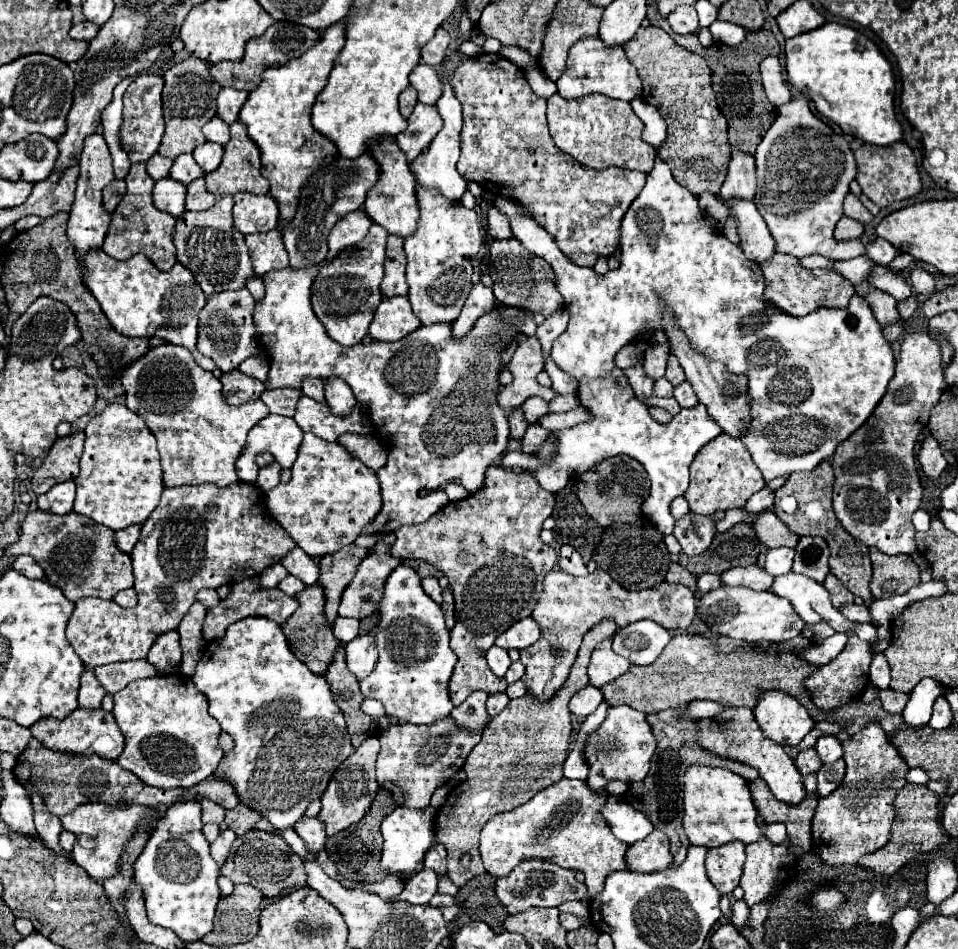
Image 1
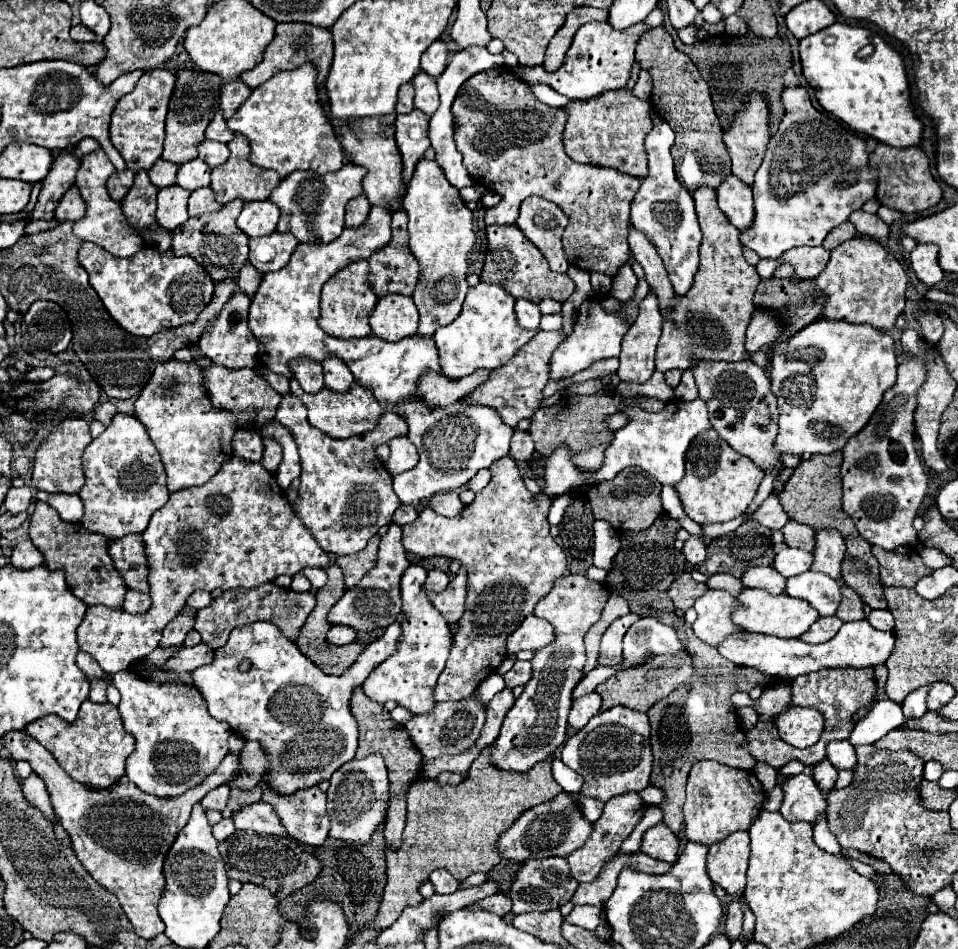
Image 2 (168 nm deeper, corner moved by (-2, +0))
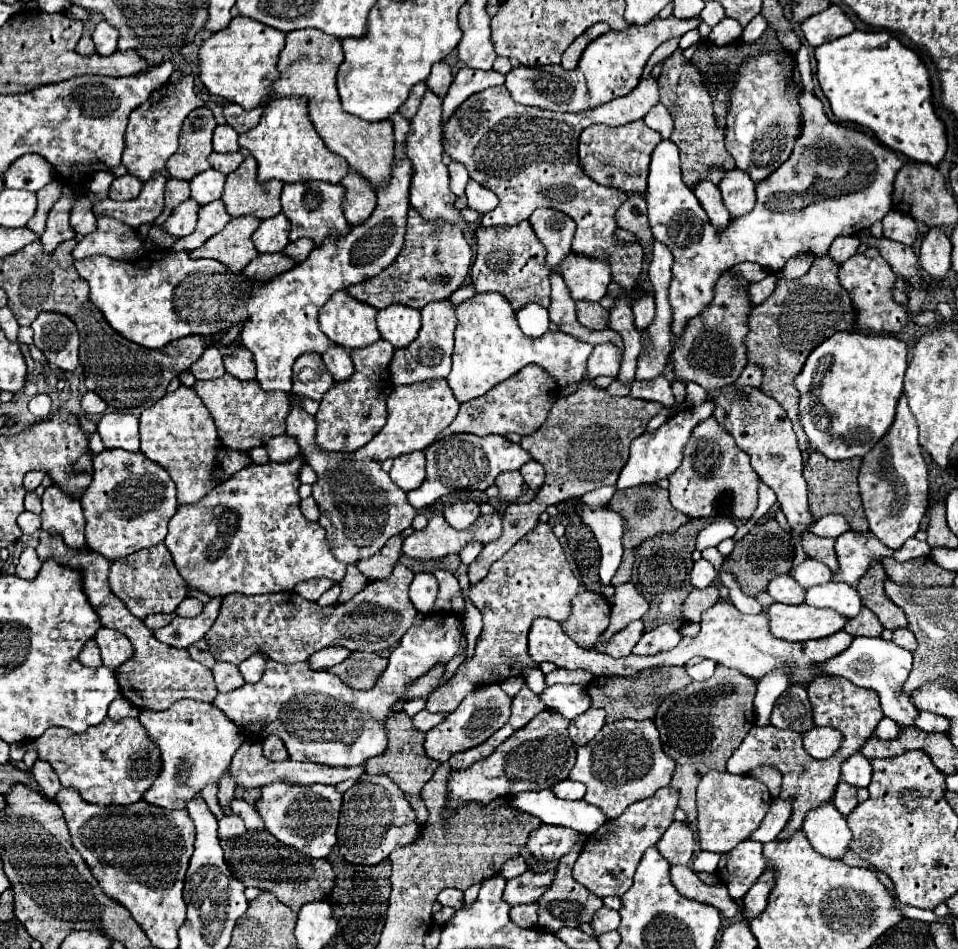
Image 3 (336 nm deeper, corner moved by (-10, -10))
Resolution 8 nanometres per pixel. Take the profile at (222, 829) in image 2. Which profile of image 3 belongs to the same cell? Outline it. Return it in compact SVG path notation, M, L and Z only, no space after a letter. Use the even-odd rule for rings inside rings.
M229 814L219 820L219 838L237 838L243 832L245 832L245 824L243 818L239 818L237 814Z

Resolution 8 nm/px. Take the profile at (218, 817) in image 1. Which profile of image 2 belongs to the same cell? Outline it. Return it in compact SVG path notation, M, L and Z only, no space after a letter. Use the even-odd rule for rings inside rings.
M219 786L219 788L213 788L213 790L201 800L201 806L203 806L205 810L219 810L219 812L223 812L227 800L229 800L229 788L227 788L227 786Z

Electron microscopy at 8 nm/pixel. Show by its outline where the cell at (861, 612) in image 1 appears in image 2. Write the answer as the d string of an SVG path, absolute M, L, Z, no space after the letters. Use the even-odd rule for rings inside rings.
M871 610L865 620L877 630L893 630L893 616L889 610Z

